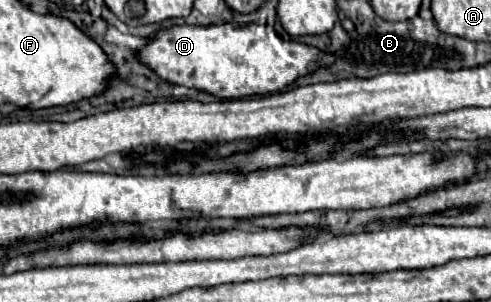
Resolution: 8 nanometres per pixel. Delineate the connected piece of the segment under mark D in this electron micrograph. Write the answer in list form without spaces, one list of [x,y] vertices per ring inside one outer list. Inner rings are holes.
[[[236,22],[218,24],[218,26],[182,24],[182,26],[172,26],[172,28],[160,28],[154,36],[150,36],[144,48],[136,50],[136,58],[140,64],[150,68],[158,78],[170,84],[208,92],[220,100],[238,100],[238,98],[248,98],[248,96],[264,96],[264,94],[282,92],[286,84],[292,84],[296,78],[308,72],[310,62],[316,62],[318,66],[324,66],[324,62],[328,62],[328,54],[322,54],[316,48],[294,42],[294,40],[282,40],[270,26],[236,24]]]

